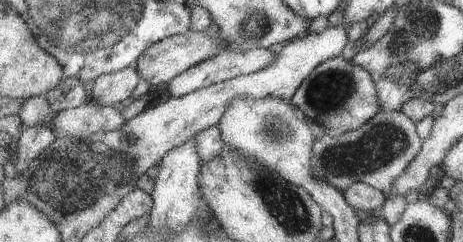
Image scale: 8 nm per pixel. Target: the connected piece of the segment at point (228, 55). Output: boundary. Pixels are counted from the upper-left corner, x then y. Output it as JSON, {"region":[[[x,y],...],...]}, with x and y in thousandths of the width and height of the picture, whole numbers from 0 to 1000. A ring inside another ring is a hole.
{"region":[[[557,198],[525,215],[486,207],[378,318],[363,347],[361,376],[371,405],[387,405],[521,310],[555,302],[590,252],[594,219],[585,202]]]}

